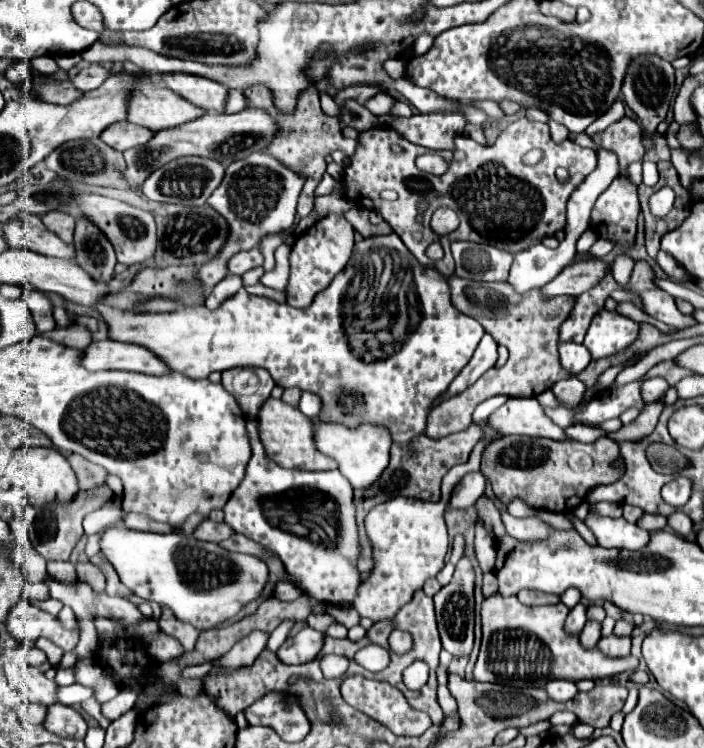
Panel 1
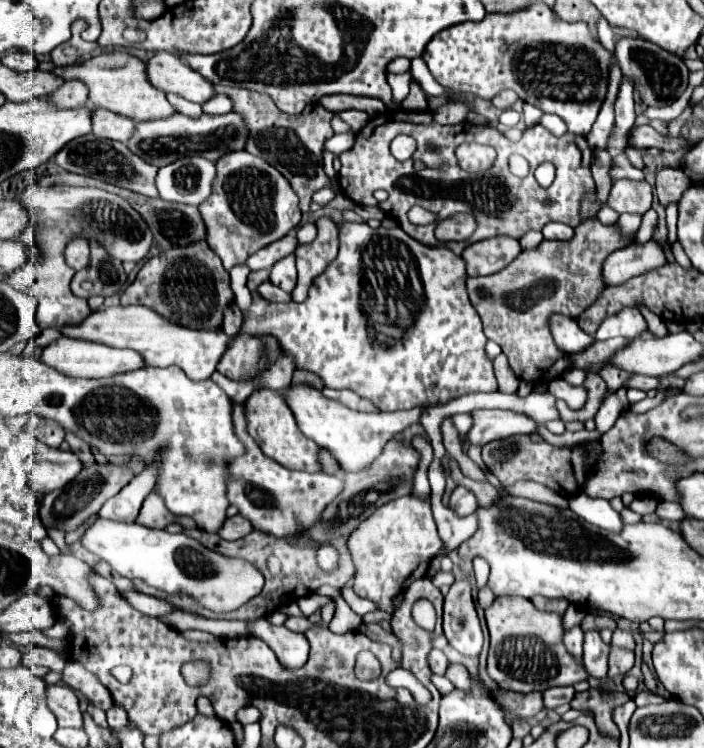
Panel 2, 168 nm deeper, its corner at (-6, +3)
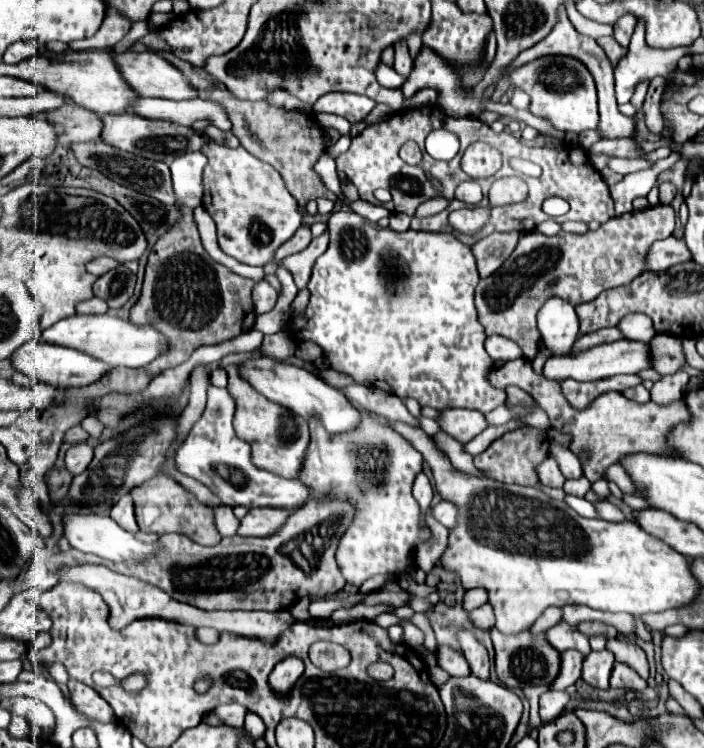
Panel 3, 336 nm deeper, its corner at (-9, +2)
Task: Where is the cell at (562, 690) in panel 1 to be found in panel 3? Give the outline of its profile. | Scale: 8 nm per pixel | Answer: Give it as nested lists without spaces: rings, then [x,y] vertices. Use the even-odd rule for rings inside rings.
[[[548,690],[540,696],[540,718],[550,722],[554,718],[558,718],[566,704],[570,702],[570,696],[568,692],[558,692],[558,690]]]

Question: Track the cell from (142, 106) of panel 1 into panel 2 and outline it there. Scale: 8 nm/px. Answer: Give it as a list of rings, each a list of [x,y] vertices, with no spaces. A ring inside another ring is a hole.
[[[123,51],[99,53],[99,55],[95,55],[95,57],[91,57],[83,63],[53,67],[51,73],[61,77],[63,81],[71,81],[71,79],[83,81],[89,89],[89,101],[95,107],[109,109],[117,115],[123,115],[123,117],[135,121],[135,123],[161,119],[161,117],[167,117],[167,115],[175,113],[175,109],[167,101],[165,93],[161,93],[161,91],[157,91],[149,85],[147,77],[145,77],[145,63],[139,57],[123,53]]]

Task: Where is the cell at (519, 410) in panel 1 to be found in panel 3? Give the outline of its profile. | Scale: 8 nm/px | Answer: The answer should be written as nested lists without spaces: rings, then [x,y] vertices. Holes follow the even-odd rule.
[[[452,408],[452,410],[440,412],[440,428],[452,438],[456,438],[458,442],[466,444],[472,438],[476,438],[482,430],[486,430],[488,422],[484,414],[480,414],[478,410]]]

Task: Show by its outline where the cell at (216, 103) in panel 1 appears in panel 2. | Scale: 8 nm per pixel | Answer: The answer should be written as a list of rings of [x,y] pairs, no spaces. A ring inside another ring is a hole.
[[[155,53],[145,67],[149,83],[163,93],[175,93],[199,105],[213,97],[213,85],[171,53]]]

